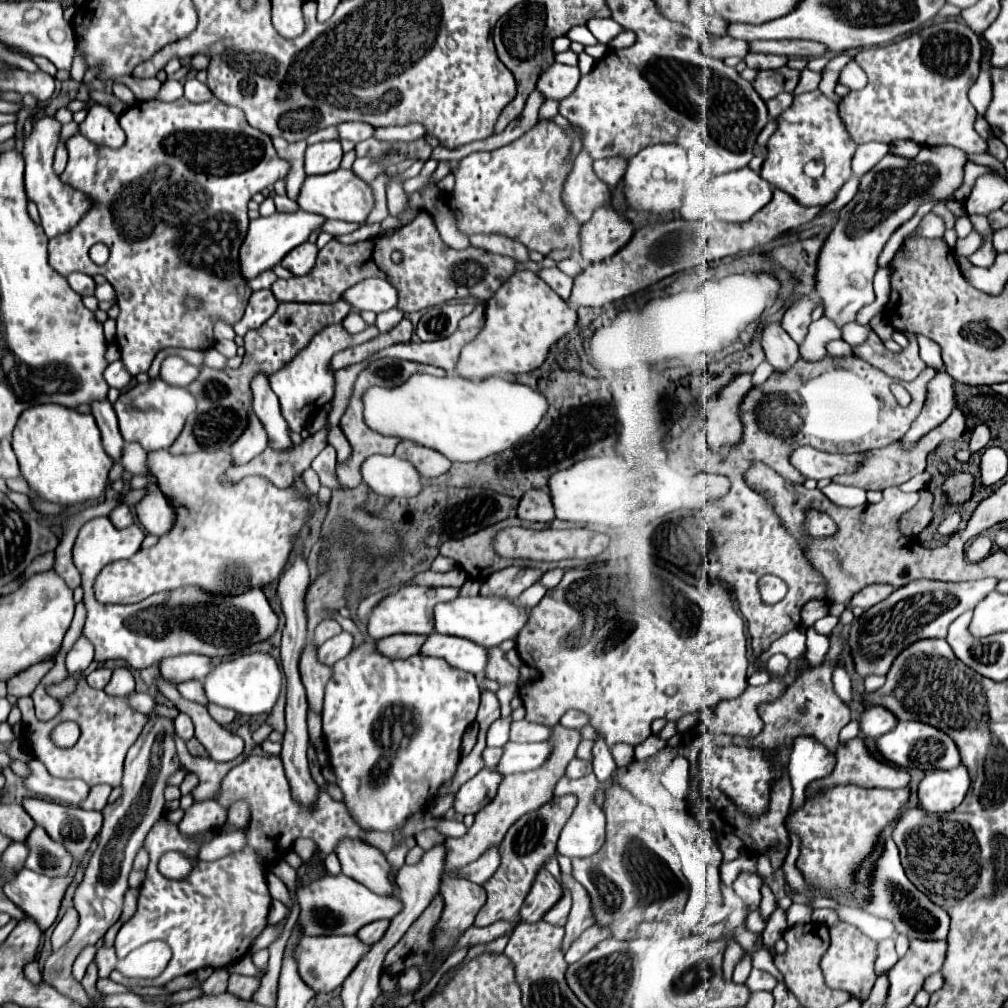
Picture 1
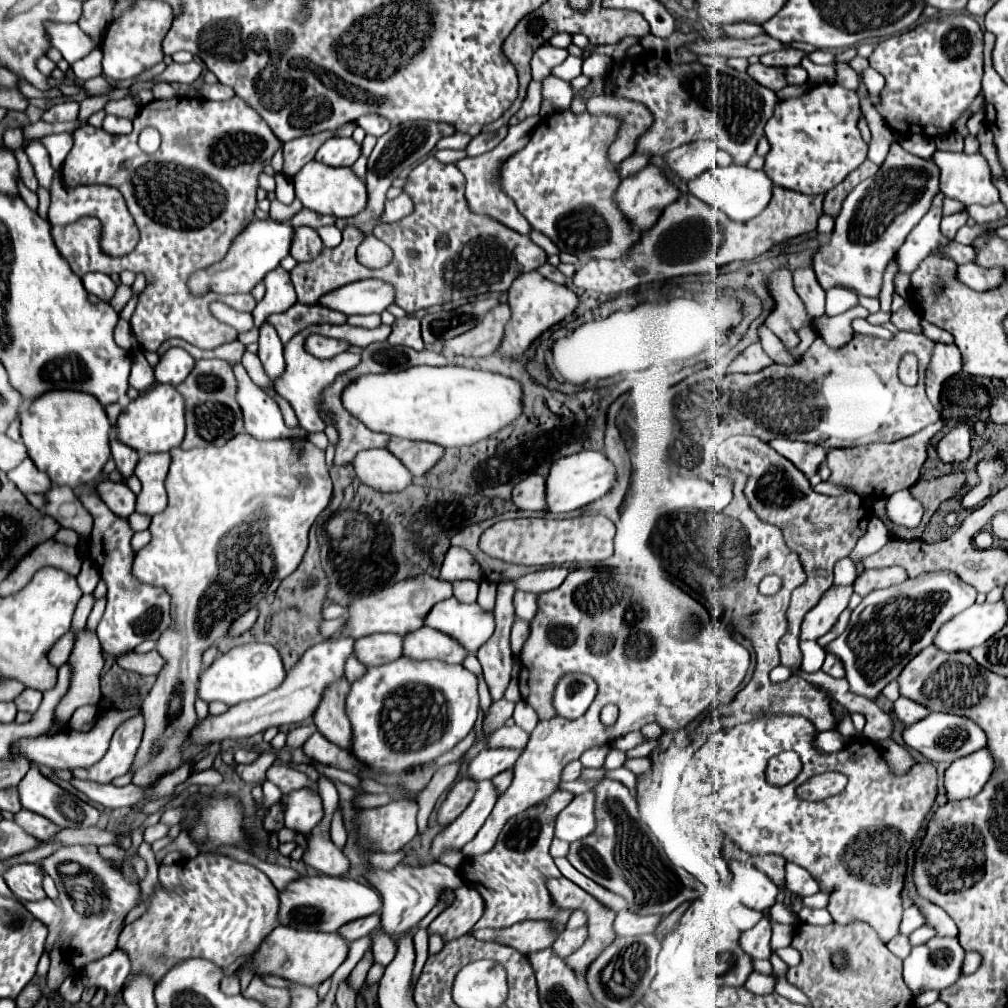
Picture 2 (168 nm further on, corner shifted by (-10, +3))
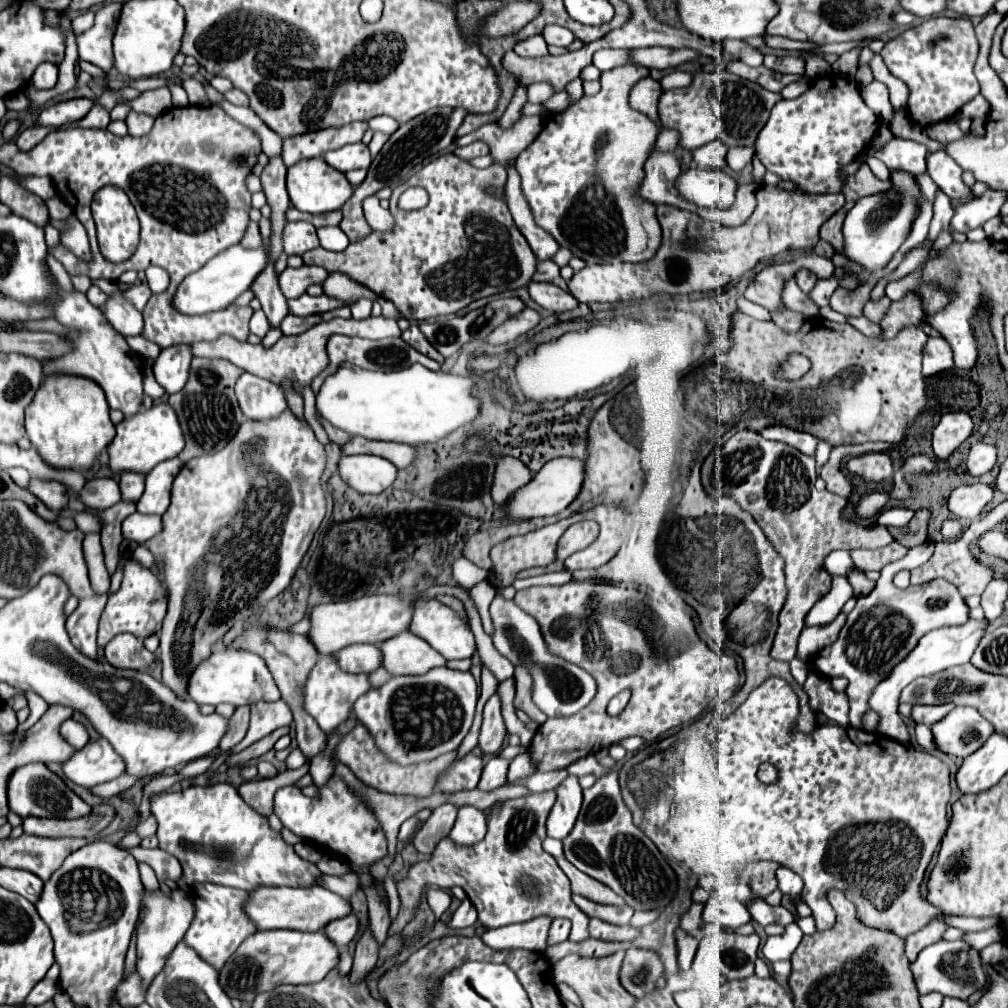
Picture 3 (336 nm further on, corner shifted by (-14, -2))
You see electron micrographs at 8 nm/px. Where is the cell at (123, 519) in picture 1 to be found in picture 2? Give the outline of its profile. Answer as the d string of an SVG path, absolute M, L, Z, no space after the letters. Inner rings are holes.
M99 481L95 487L99 499L119 517L129 517L135 511L135 495L125 483Z

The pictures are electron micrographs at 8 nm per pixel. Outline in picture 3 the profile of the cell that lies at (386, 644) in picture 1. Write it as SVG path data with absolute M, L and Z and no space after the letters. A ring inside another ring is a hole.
M353 644L333 656L345 672L353 674L371 674L383 666L383 654L375 644Z

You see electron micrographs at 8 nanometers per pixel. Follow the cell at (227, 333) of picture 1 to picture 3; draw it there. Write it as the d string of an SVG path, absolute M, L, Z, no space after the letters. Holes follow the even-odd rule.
M257 310L253 316L251 316L251 322L249 322L249 330L251 334L257 334L259 338L263 338L269 330L269 324L267 324L267 318L263 316L263 310Z

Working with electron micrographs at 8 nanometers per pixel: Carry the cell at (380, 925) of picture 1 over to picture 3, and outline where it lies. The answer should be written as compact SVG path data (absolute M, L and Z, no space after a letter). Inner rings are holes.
M355 914L345 916L343 920L335 920L335 924L327 924L325 934L337 946L347 946L359 932L359 920Z

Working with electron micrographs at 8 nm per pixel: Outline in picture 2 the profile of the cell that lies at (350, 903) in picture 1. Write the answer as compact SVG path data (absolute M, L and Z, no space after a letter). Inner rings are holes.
M329 875L299 877L279 893L279 923L307 931L331 933L337 931L341 925L373 915L379 909L381 909L379 895L367 885L361 885L359 881L347 877L329 877Z

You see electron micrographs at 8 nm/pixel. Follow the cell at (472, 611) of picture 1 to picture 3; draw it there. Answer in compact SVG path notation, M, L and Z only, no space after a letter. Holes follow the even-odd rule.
M427 600L415 608L409 630L427 640L447 660L471 658L477 650L467 620L437 600Z

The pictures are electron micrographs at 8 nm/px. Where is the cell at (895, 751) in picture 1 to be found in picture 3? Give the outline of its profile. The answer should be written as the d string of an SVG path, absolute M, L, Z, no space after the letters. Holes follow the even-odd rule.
M957 706L933 724L931 732L939 752L965 758L977 752L995 730L975 708Z

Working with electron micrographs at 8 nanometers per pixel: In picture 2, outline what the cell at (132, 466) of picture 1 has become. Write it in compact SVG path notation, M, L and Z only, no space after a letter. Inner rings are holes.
M151 453L141 455L135 475L143 483L141 493L137 495L137 513L145 515L157 515L167 507L167 491L165 491L165 477L169 471L171 455L169 453Z

